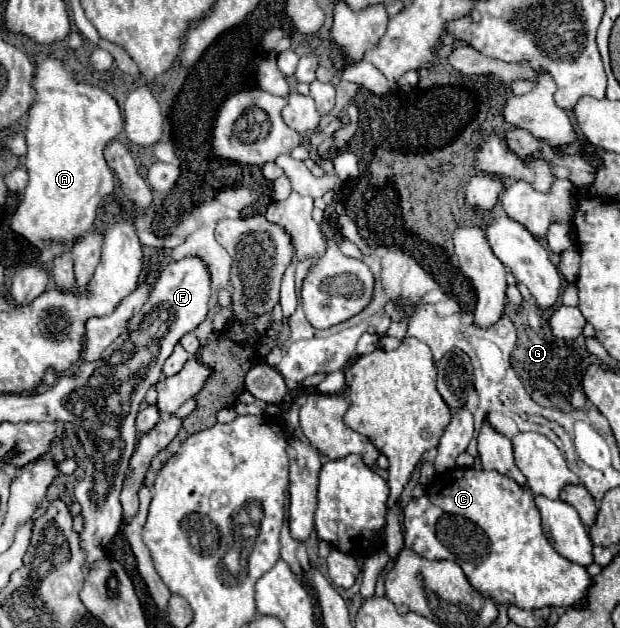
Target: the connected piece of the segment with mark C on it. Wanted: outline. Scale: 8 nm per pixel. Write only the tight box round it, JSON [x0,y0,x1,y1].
[403,468,591,608]

